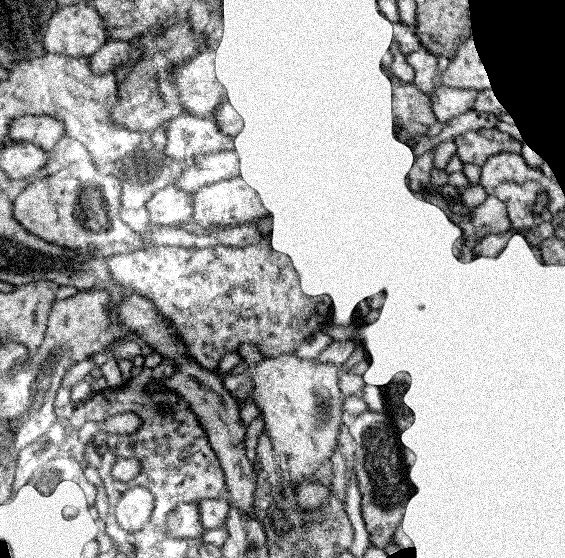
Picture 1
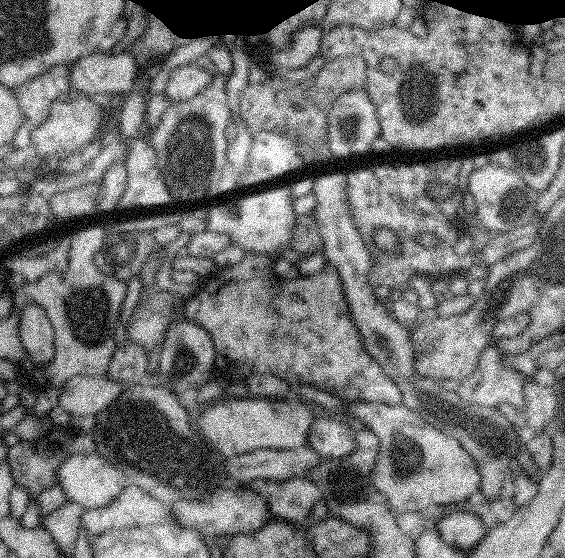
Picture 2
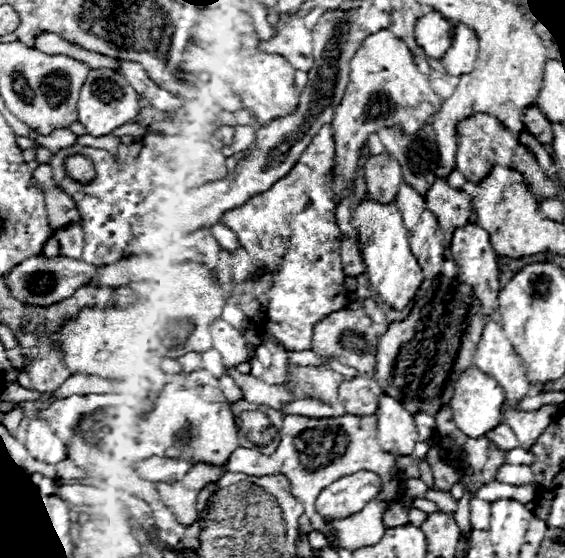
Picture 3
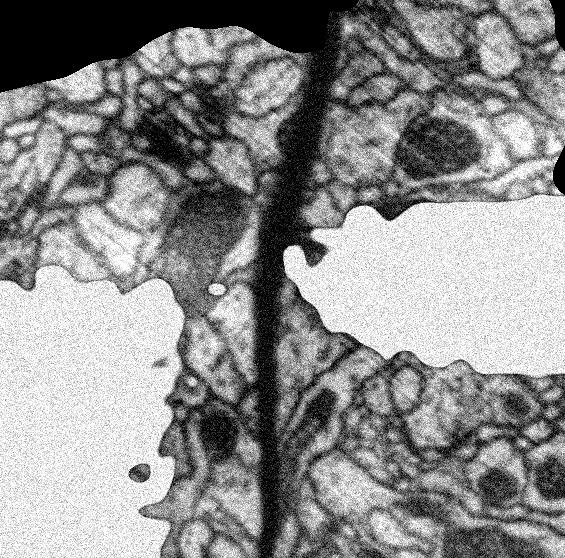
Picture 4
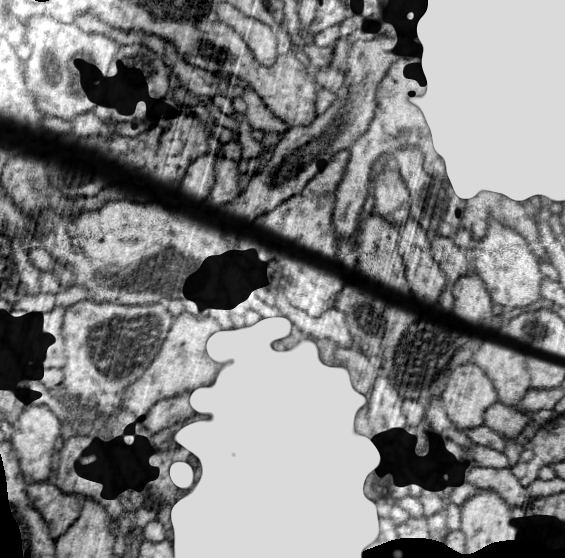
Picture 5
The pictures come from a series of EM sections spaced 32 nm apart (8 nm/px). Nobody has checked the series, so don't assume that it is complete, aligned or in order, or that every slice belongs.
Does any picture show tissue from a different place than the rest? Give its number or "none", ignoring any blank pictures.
none

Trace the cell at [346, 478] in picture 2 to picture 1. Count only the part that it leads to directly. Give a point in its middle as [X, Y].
[140, 174]

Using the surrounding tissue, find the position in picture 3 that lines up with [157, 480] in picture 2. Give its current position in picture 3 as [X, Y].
[462, 343]

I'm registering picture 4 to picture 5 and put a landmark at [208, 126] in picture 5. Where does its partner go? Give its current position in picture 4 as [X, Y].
[412, 440]

